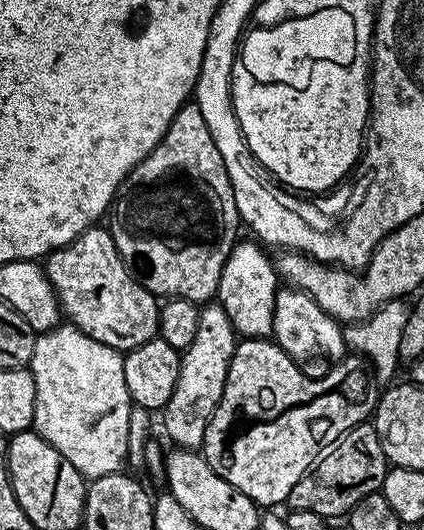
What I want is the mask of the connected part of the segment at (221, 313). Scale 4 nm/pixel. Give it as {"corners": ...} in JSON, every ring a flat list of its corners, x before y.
{"corners":[[218,302,205,303,200,308,198,334,194,334,194,342,190,342,190,346,183,349,180,357,178,386,174,386,170,402,162,409,164,432,173,440,176,448,203,449,206,426,222,398,230,358,237,343,238,337,232,329,230,318,226,318,226,310,222,310]]}

